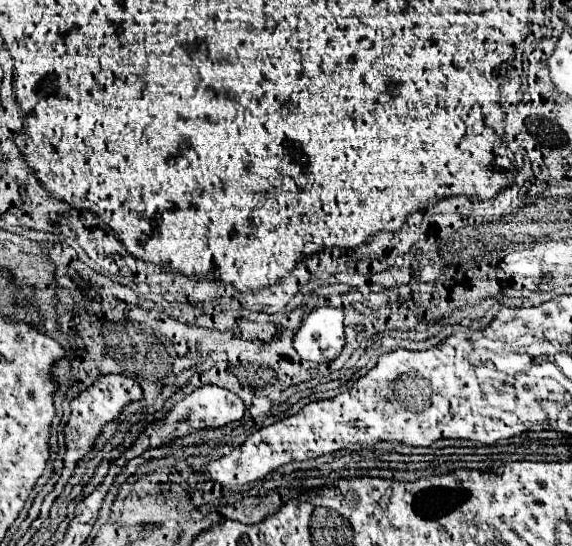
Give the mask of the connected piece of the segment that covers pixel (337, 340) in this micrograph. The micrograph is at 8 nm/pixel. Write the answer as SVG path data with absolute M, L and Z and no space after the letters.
M314 309L294 335L294 349L304 361L332 363L344 349L344 313L340 309Z

